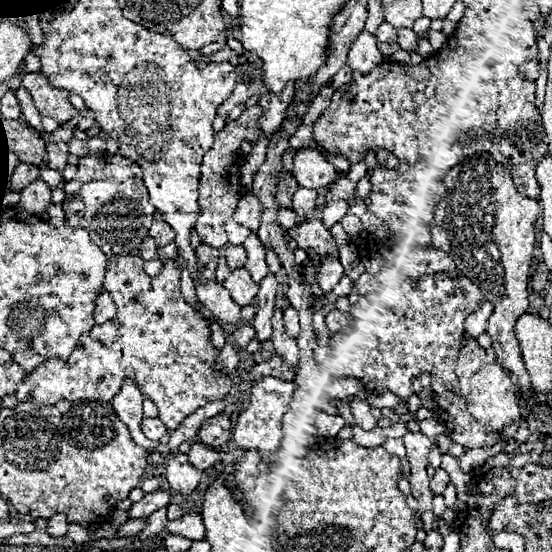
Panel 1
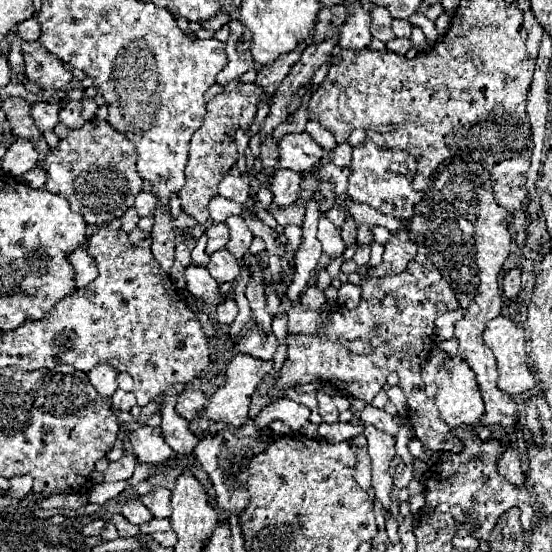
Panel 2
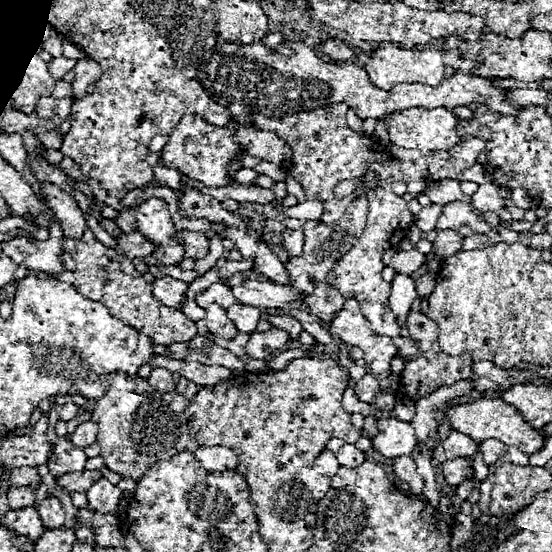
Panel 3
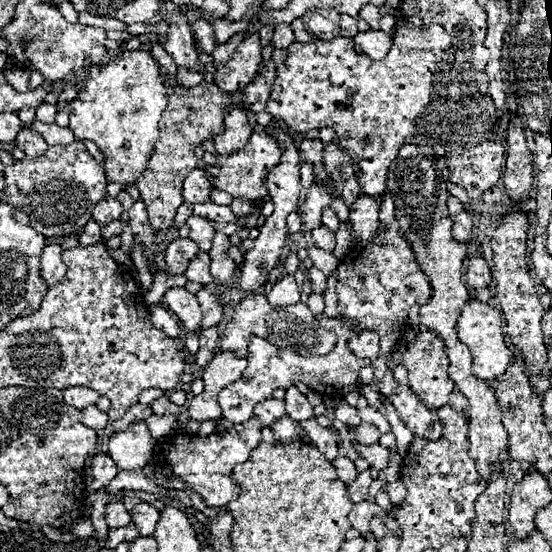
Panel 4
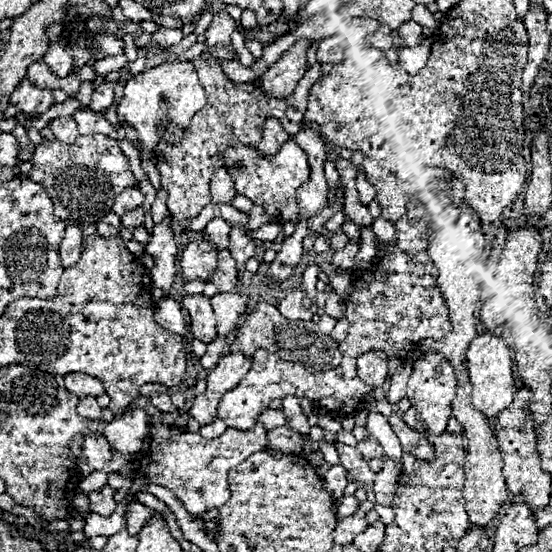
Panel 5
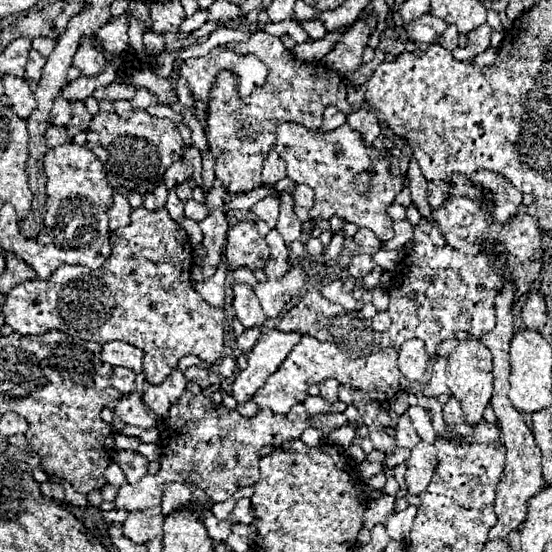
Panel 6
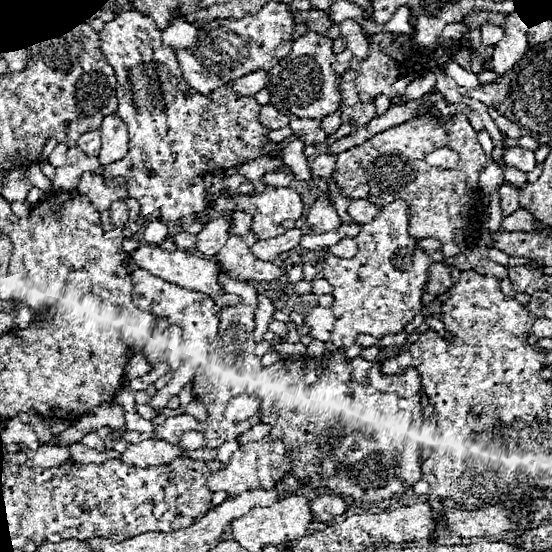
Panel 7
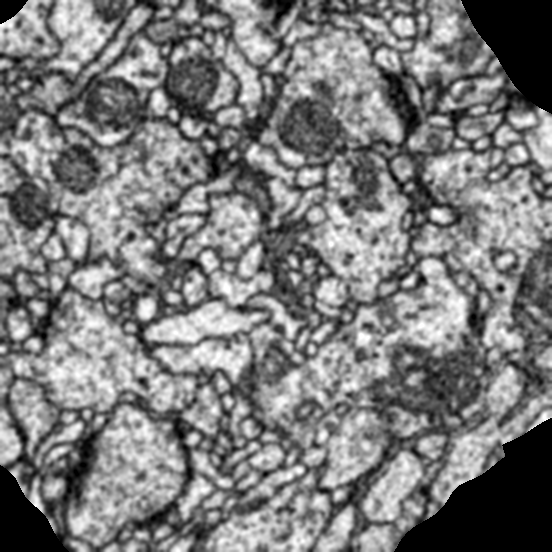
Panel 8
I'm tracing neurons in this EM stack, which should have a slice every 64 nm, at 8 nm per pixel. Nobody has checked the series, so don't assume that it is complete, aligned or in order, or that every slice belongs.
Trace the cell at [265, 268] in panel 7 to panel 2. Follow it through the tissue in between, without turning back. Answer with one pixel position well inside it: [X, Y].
[226, 314]

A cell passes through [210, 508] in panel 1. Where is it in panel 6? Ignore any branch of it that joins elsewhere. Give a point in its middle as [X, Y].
[188, 550]

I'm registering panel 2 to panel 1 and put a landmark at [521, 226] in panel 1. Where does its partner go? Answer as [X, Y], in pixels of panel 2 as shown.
[498, 230]

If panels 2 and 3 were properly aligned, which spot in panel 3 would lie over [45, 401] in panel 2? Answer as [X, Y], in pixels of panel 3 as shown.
[345, 535]

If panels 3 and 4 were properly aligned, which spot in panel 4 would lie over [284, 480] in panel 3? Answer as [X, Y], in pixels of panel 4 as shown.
[53, 341]

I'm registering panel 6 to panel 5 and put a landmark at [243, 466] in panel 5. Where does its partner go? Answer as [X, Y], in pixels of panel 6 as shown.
[276, 447]

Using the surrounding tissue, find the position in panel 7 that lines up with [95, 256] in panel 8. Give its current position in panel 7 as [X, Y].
[118, 170]

